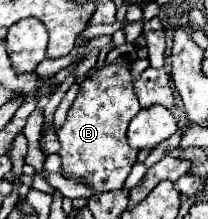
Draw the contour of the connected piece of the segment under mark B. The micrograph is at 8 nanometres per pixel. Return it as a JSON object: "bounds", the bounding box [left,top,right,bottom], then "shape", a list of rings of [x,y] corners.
{"bounds":[57,57,141,195],"shape":[[[119,57],[111,63],[103,63],[93,77],[81,83],[65,123],[57,131],[61,143],[61,175],[73,181],[85,179],[85,185],[91,187],[95,195],[121,189],[131,167],[137,163],[139,149],[129,147],[127,127],[139,109],[141,105],[133,93],[131,61]]]}

